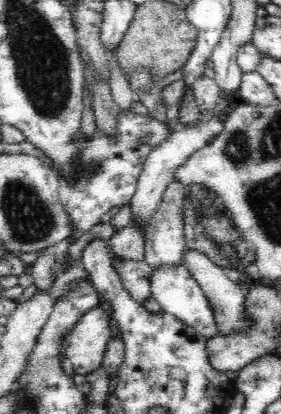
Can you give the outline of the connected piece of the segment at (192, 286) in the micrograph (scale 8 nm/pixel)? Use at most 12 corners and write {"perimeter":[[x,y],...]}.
{"perimeter":[[184,265],[153,268],[151,296],[207,339],[209,298]]}

